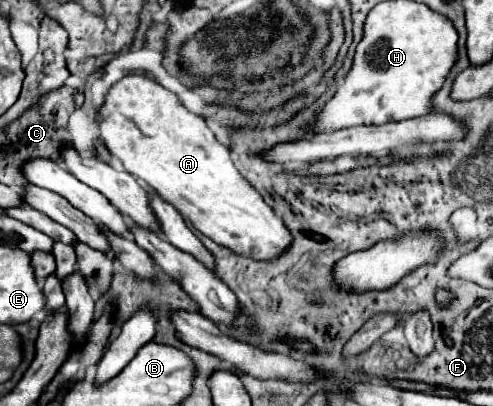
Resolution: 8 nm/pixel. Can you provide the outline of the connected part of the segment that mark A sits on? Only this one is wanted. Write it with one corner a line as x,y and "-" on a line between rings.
128,74
112,84
98,110
98,122
104,146
124,164
126,172
154,188
208,238
254,260
272,260
292,244
282,220
240,176
230,150
216,140
204,118
192,114
174,92
156,80

